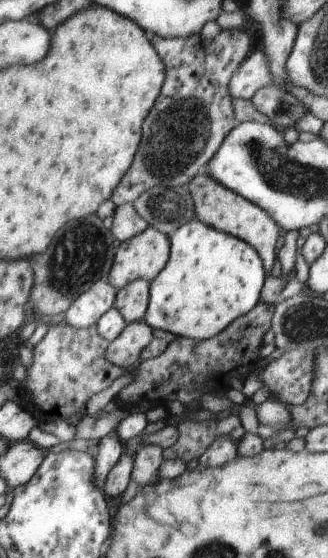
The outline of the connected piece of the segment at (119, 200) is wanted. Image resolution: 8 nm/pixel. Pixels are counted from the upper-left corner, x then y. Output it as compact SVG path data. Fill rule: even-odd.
M234 29L222 30L213 41L204 39L201 33L188 39L161 38L153 34L149 35L149 38L166 66L165 82L144 120L141 142L132 165L111 195L111 200L117 206L125 203L133 204L136 198L156 184L162 184L167 188L188 184L205 169L219 150L220 144L238 125L228 86L231 77L250 54L250 38L246 32Z

